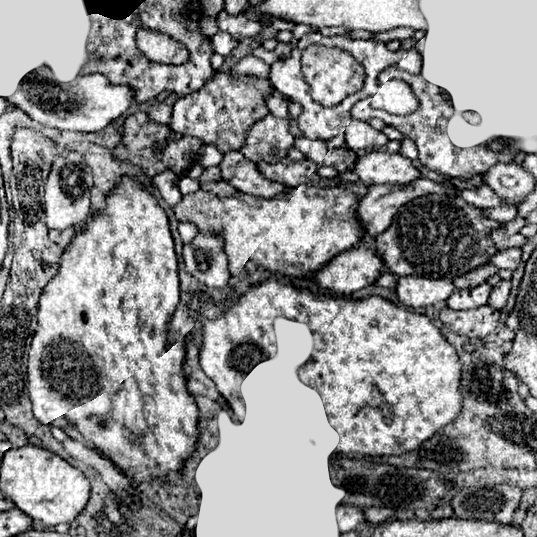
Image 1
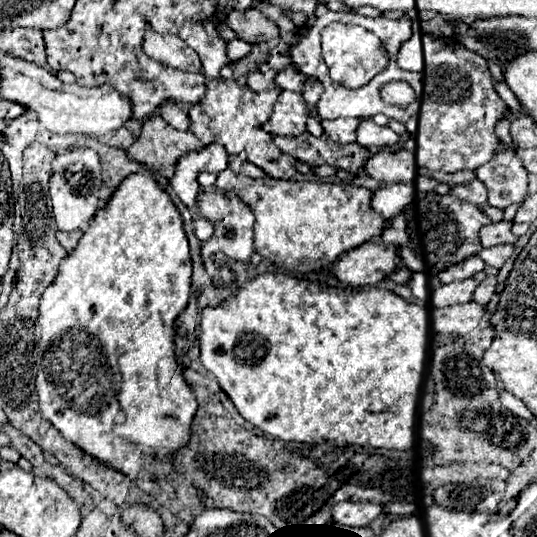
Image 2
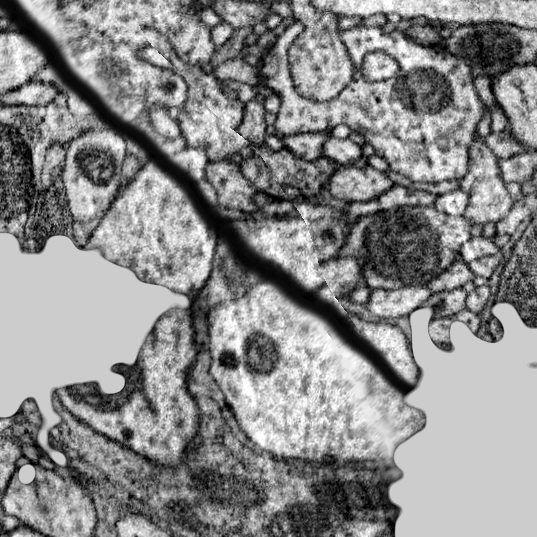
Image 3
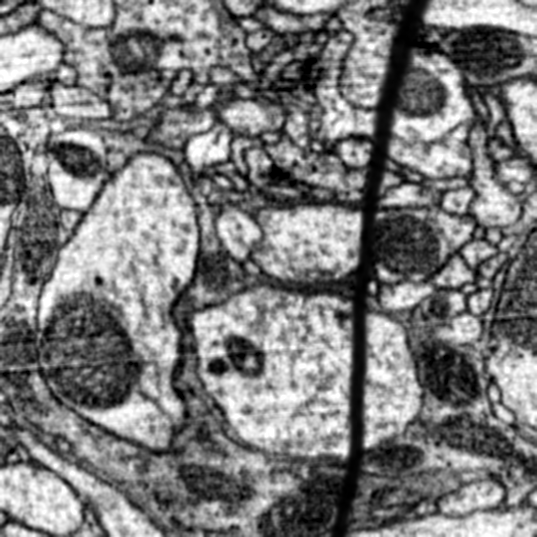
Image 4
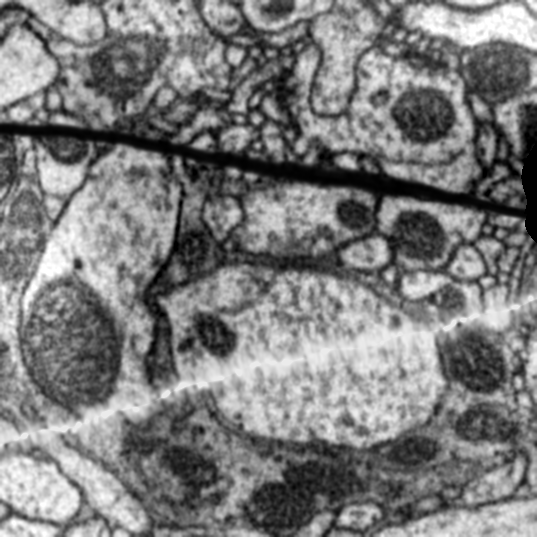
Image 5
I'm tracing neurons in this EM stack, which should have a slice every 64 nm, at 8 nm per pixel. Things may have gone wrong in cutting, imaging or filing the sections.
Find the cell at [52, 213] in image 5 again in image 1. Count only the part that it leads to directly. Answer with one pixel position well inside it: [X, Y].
[63, 238]

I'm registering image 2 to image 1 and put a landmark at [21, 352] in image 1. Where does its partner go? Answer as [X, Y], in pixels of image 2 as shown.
[30, 357]

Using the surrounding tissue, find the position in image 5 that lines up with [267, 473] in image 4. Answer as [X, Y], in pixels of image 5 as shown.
[258, 460]

